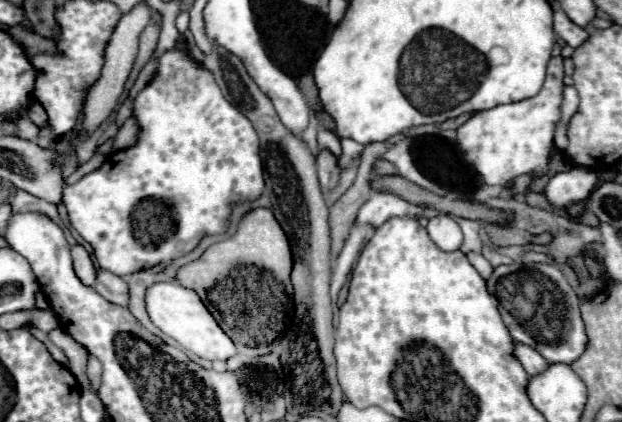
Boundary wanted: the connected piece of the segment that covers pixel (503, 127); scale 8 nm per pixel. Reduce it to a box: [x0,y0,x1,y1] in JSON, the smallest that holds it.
[457,58,563,184]

